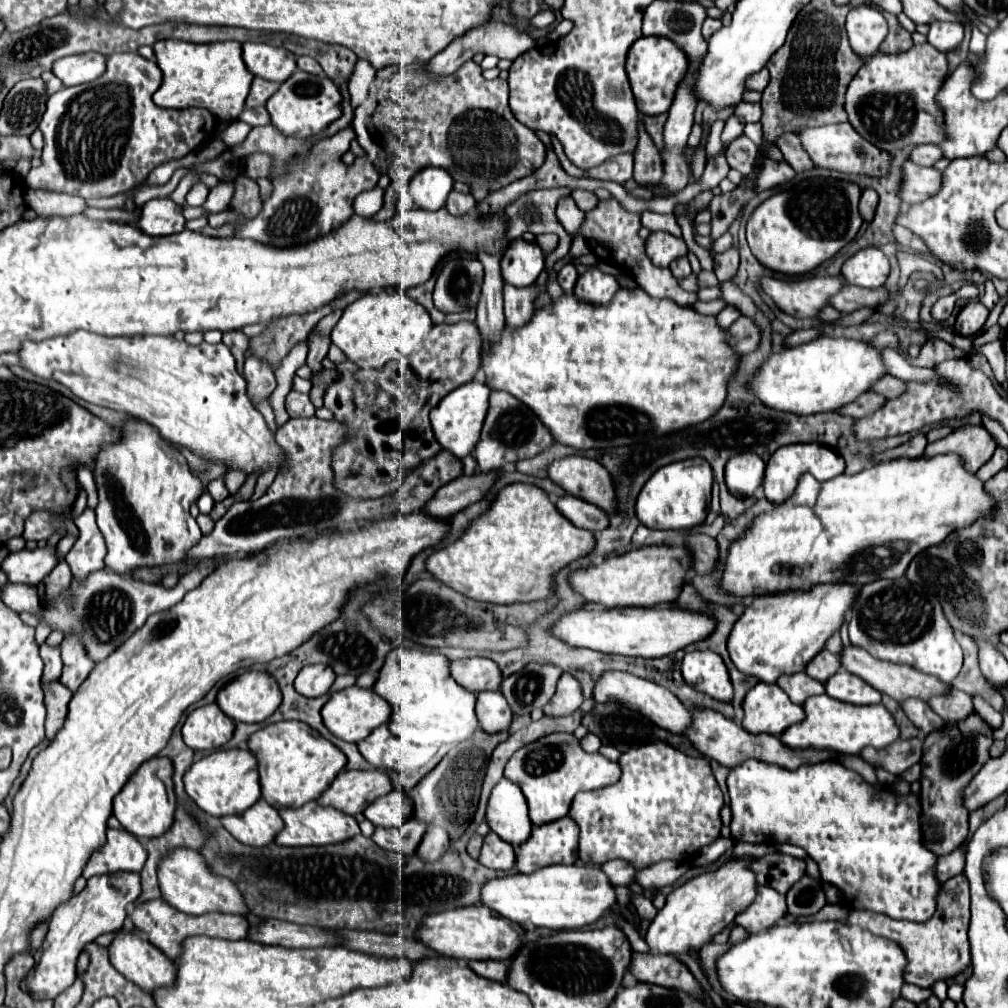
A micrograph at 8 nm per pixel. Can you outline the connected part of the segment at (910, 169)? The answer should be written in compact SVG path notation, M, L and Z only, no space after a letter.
M910 160L902 166L902 180L900 180L900 200L906 204L916 204L940 190L940 178L942 174L934 168L918 166Z

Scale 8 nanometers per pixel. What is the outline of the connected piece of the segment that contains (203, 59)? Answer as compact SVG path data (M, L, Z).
M160 40L154 44L156 64L164 80L154 94L154 102L162 108L200 107L210 110L220 120L236 120L244 110L252 84L252 72L242 60L242 44L228 40L216 44L190 44L182 40Z

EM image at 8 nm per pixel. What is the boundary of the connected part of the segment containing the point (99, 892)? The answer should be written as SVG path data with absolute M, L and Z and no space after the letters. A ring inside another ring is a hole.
M120 872L92 876L86 888L72 898L72 902L56 908L48 934L40 950L34 952L34 968L20 982L20 988L36 1000L54 1000L76 980L76 960L86 944L94 942L100 934L120 930L126 918L126 906L140 896L140 874Z

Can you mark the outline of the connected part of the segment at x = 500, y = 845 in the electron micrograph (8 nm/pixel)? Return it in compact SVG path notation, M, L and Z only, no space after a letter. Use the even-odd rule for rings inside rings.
M488 834L484 838L482 850L480 850L480 864L494 870L510 870L514 866L514 846L500 840L496 834Z

